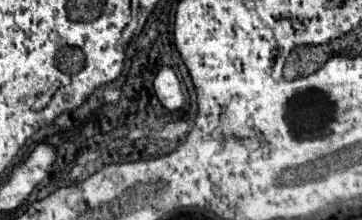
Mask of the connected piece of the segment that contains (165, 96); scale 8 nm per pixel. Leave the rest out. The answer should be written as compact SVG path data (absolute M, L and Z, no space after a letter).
M162 66L154 78L156 96L168 110L178 110L184 104L184 96L180 92L180 82L170 66Z

